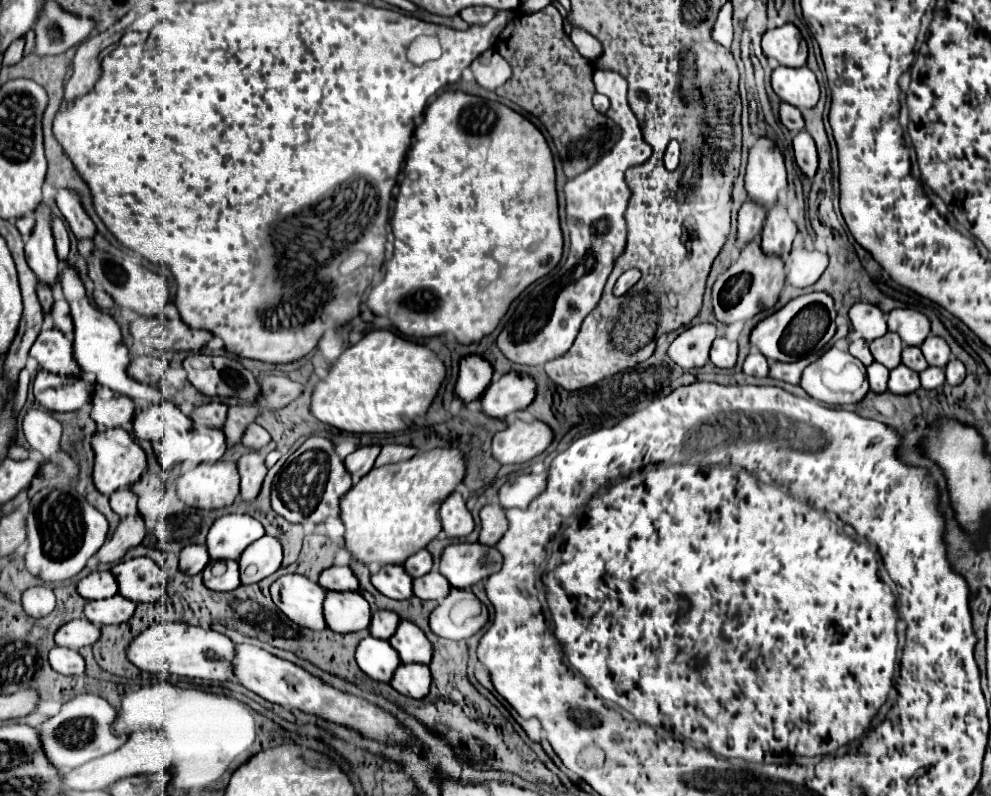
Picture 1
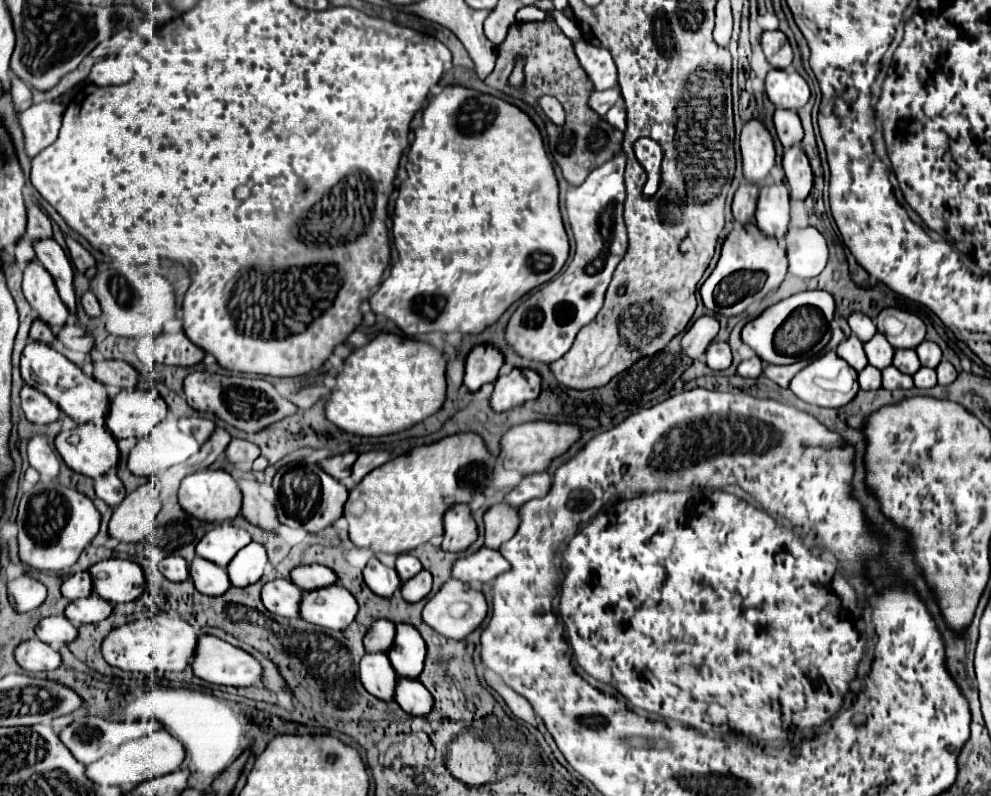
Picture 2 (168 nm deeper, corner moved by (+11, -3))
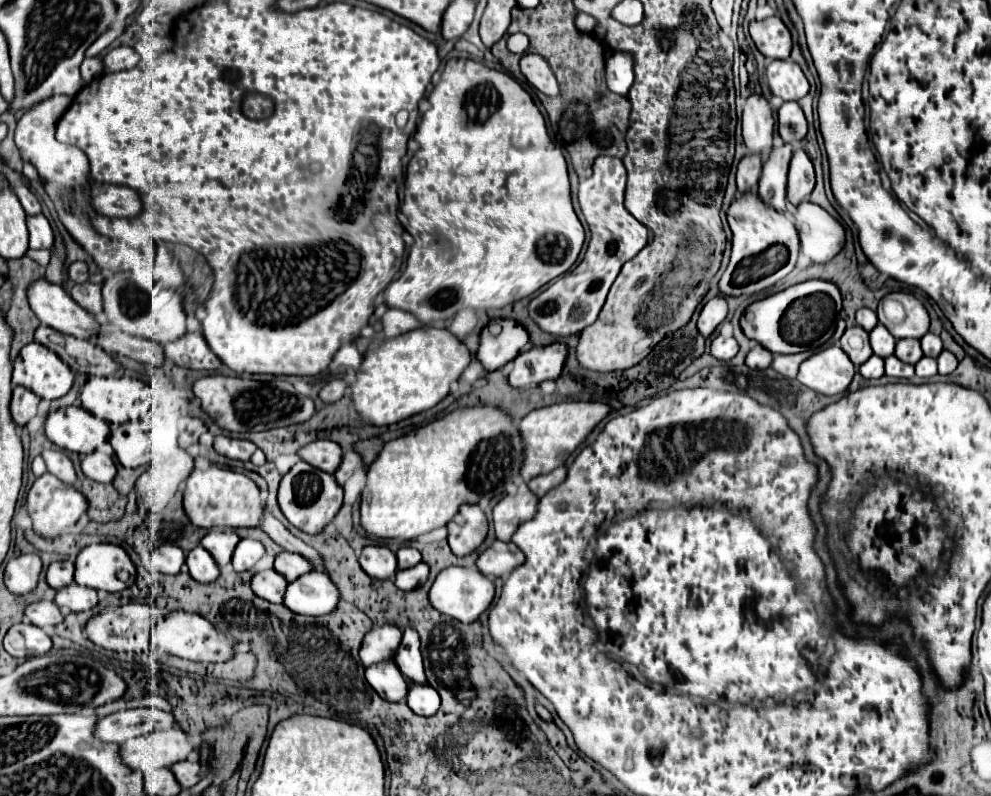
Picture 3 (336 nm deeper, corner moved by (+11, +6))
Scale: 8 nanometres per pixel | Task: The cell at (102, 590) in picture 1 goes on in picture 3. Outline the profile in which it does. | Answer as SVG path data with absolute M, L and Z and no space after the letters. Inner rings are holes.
M71 560L51 562L49 568L47 568L45 580L55 590L59 590L63 586L69 586L69 582L73 582L73 562Z

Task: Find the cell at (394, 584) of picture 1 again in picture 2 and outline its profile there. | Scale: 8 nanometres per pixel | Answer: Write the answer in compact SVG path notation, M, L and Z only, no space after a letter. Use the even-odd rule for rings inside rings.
M371 557L369 563L367 563L367 567L363 569L363 579L365 579L367 587L375 595L379 595L379 597L391 597L401 587L401 579L399 579L397 571L385 567L375 557Z

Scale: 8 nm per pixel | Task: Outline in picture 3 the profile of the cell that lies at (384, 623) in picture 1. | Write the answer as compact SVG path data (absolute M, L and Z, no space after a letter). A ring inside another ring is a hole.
M375 626L361 644L359 658L365 668L393 660L397 654L397 646L401 644L401 630L397 626Z

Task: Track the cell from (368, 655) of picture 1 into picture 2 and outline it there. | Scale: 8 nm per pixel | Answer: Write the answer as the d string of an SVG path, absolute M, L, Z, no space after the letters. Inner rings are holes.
M365 653L359 663L359 679L371 695L379 699L393 699L393 683L397 681L397 673L385 653Z

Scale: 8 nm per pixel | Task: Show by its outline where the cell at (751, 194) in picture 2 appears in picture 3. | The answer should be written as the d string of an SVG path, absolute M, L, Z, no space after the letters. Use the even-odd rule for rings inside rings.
M747 154L741 158L737 166L737 188L741 192L745 190L757 190L757 182L761 176L761 154Z

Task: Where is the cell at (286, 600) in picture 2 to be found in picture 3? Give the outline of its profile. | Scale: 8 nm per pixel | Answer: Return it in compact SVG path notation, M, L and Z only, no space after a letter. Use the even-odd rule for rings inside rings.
M263 570L263 572L257 572L253 574L251 578L251 590L255 596L267 600L267 602L283 602L283 594L285 594L285 586L287 586L287 580L277 574L275 570Z

